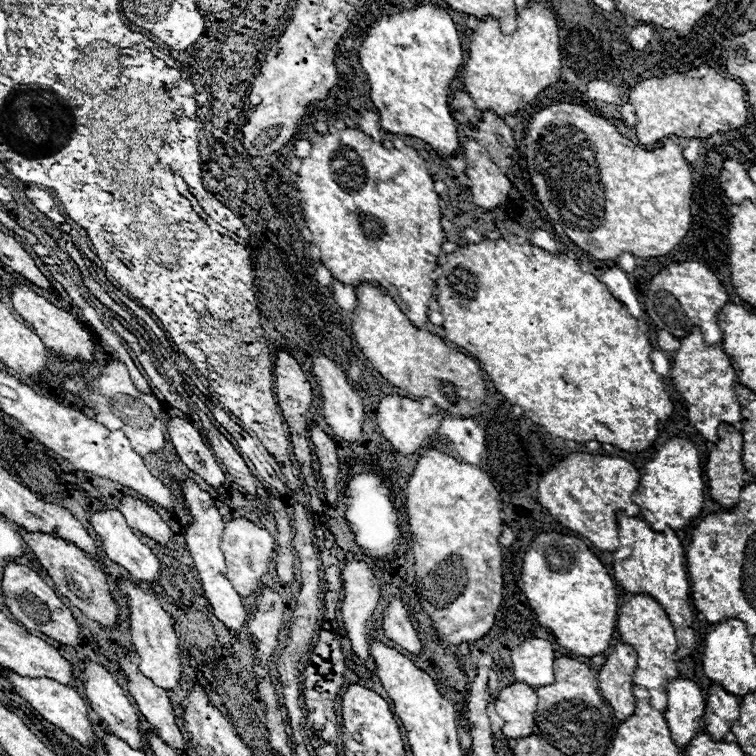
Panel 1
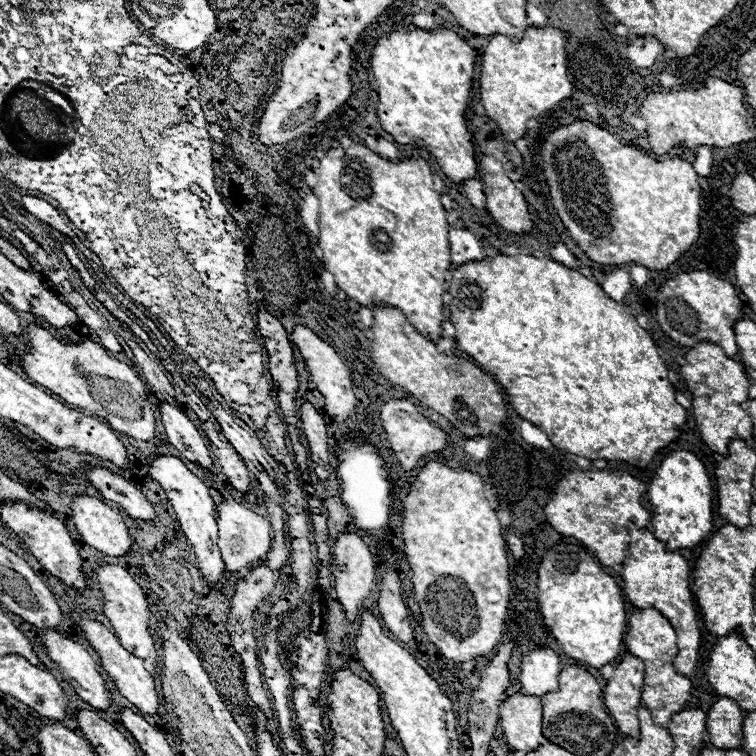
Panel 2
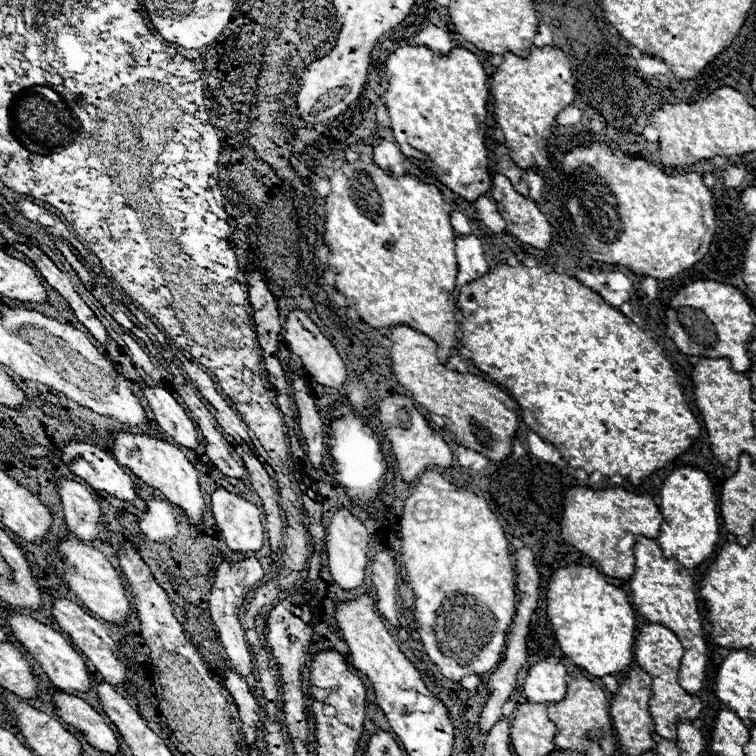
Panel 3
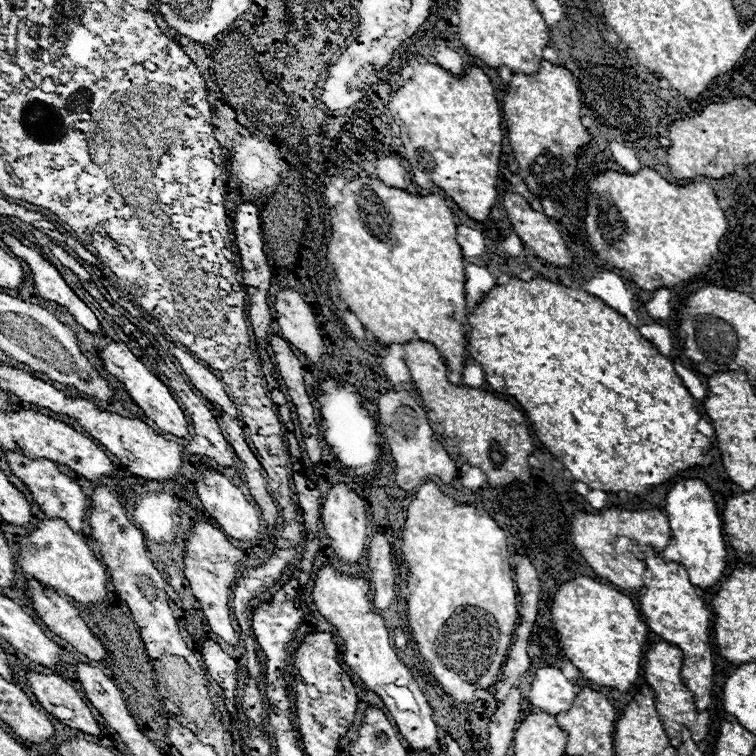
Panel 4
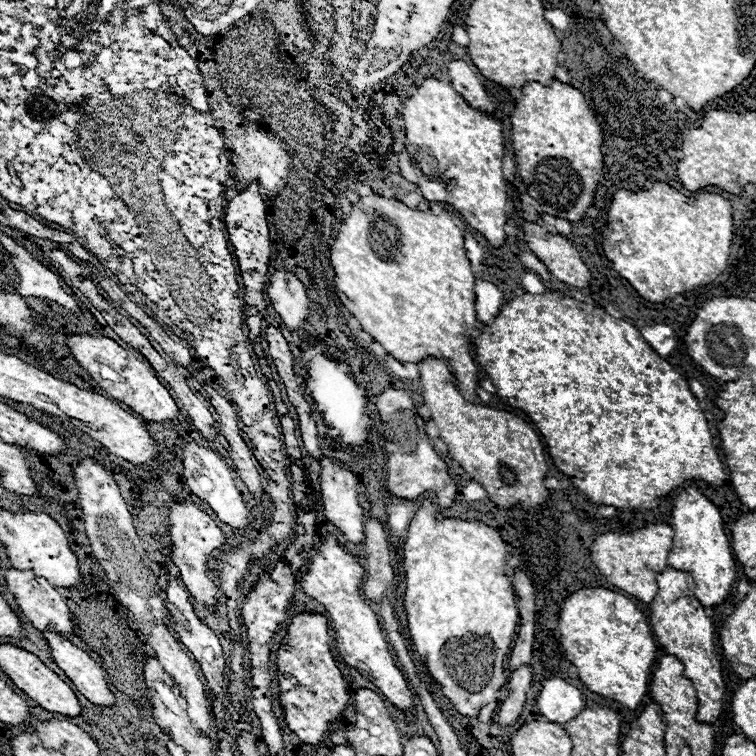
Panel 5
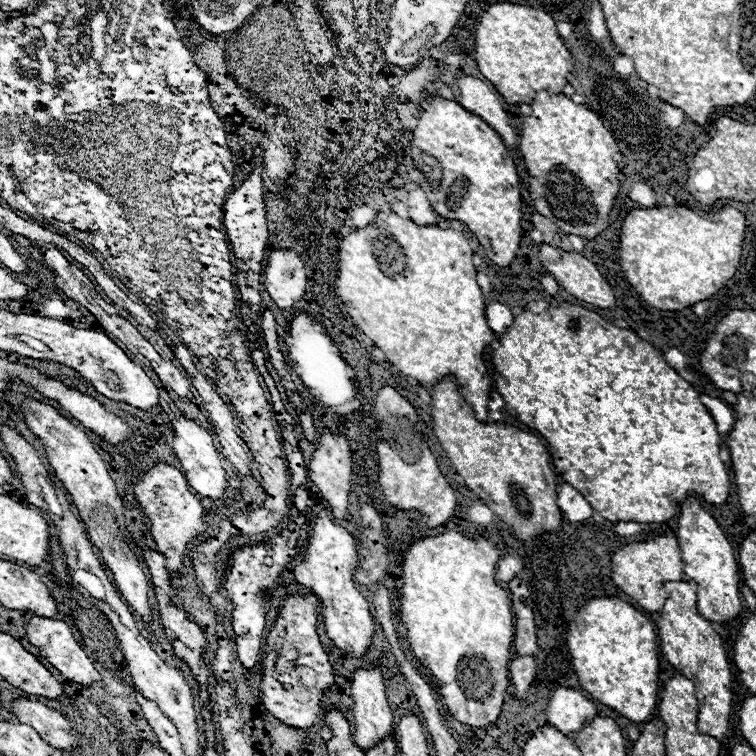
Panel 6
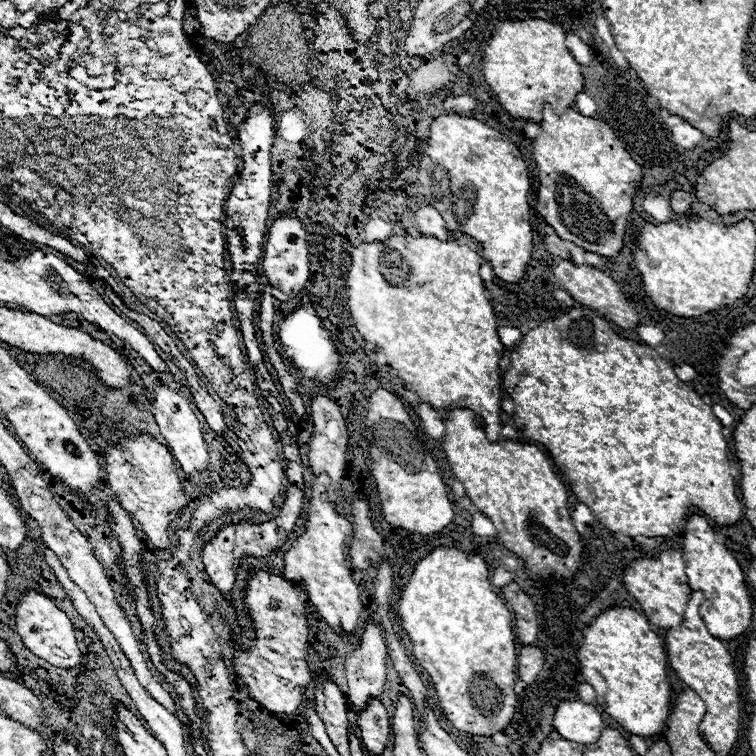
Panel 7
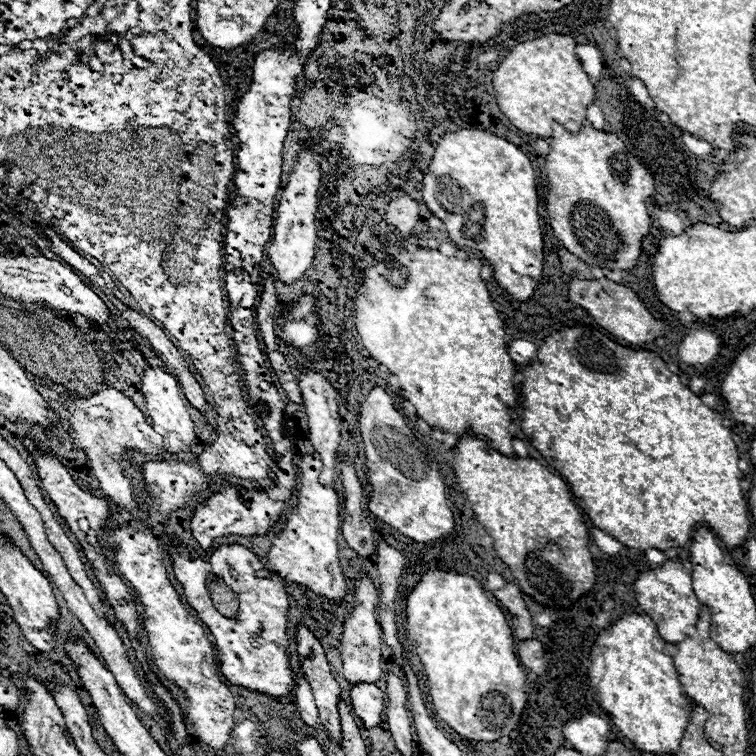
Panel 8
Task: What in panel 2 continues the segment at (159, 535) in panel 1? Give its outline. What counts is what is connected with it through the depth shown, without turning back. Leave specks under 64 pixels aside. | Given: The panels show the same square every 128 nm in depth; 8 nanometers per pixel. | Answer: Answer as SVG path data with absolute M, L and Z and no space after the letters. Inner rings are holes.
M88 466L86 468L90 484L106 498L116 504L120 504L128 516L136 520L154 520L154 508L152 504L144 498L144 494L128 482L124 476L114 474L108 468L102 466Z

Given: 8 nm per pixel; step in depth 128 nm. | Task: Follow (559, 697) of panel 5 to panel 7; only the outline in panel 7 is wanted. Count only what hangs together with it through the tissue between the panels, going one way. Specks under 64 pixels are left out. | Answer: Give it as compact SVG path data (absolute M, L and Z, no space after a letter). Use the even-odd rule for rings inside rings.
M582 700L576 702L562 702L556 708L554 714L554 728L556 732L570 742L576 742L580 746L588 746L600 738L604 730L604 720L602 714L592 706Z

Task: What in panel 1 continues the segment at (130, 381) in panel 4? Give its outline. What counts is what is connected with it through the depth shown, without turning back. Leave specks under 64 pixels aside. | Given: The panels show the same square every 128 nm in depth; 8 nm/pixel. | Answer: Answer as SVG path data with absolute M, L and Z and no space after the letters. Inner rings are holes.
M172 416L168 420L168 440L174 444L176 454L192 472L200 474L214 488L222 486L224 472L220 470L212 450L204 444L202 434L188 420Z

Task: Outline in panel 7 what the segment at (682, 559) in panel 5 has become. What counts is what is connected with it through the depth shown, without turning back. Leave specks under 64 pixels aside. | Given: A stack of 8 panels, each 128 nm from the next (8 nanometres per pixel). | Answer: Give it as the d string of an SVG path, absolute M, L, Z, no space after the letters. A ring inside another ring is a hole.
M692 514L684 528L684 560L686 560L686 576L692 590L700 590L704 594L704 602L700 606L700 616L706 622L708 632L720 640L732 640L746 632L752 622L752 604L744 580L744 572L736 558L716 542L716 532L702 518Z

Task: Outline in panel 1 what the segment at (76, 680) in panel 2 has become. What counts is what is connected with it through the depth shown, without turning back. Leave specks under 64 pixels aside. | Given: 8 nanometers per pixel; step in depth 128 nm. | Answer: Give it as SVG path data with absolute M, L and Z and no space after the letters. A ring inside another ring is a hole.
M90 660L82 662L80 666L82 670L82 686L84 686L84 692L86 692L86 698L88 698L88 704L100 714L100 718L104 722L108 722L110 726L110 732L116 734L118 738L122 738L124 742L128 742L132 748L142 748L144 744L144 736L142 736L142 730L140 730L140 720L138 720L138 712L132 708L128 696L124 694L124 690L116 684L114 676L104 670L100 664L94 664Z

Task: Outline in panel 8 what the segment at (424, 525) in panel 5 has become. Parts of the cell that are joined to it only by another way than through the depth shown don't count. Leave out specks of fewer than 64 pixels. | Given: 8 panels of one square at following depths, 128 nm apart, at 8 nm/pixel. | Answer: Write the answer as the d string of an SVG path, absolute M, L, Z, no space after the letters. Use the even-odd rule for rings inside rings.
M428 570L428 572L422 576L422 580L416 584L416 588L410 592L410 596L408 596L406 618L408 618L408 638L410 638L410 642L414 644L418 656L420 656L420 660L422 660L422 664L424 664L424 674L426 674L426 678L428 678L428 688L430 688L430 696L432 696L432 704L434 704L436 714L438 714L452 730L456 730L460 736L464 736L464 738L468 738L468 740L496 742L496 740L500 740L502 736L508 736L508 734L516 728L516 724L518 724L518 720L520 720L520 716L522 716L522 712L524 712L524 706L526 706L526 702L528 702L528 694L526 694L526 690L524 690L524 686L526 686L526 672L524 672L524 668L522 668L522 664L520 664L520 660L518 660L518 656L516 656L516 648L514 648L514 640L512 640L512 630L510 630L510 626L508 626L506 616L502 614L502 610L500 610L496 604L492 604L492 602L486 598L486 594L484 594L484 590L478 586L478 582L476 582L474 578L470 578L470 576L462 576L462 574L456 574L456 572Z

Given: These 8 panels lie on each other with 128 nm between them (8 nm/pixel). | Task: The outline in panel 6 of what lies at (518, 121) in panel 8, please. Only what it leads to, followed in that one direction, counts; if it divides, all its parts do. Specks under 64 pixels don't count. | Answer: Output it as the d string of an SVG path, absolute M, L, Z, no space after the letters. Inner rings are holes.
M492 4L482 14L476 26L476 62L478 62L478 70L482 72L482 76L494 84L494 88L500 92L500 96L508 104L514 104L514 106L518 104L530 106L536 92L540 90L552 92L552 96L556 96L556 92L562 94L564 86L568 84L568 76L574 70L572 54L568 52L562 38L558 36L556 22L552 20L552 16L536 8L518 6L518 4Z

